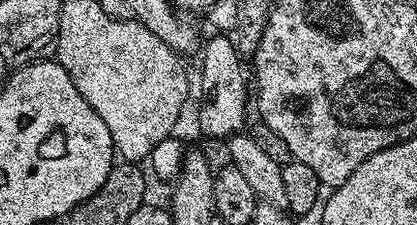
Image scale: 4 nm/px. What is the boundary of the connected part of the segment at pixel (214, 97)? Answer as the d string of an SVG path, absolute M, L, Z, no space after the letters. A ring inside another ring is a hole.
M231 36L212 37L203 42L202 53L204 49L204 66L200 69L200 89L205 93L204 106L200 109L200 129L208 137L227 138L229 135L239 133L246 125L246 110L250 100L250 81L244 78L244 69L242 58L234 47Z

